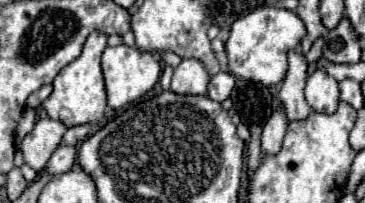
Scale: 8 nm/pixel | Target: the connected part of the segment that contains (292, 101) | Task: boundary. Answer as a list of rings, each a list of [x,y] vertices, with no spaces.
[[[299,48],[289,50],[287,56],[289,56],[289,70],[281,82],[279,98],[285,104],[285,112],[289,120],[303,120],[311,114],[311,106],[303,96],[305,78],[307,78],[307,60]]]

